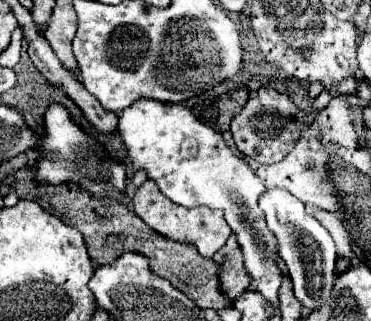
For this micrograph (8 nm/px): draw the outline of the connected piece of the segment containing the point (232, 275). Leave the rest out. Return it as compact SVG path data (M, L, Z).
M231 233L231 237L223 245L223 249L219 249L213 255L213 261L223 265L219 279L221 279L221 289L227 293L229 299L235 299L239 293L243 293L249 287L251 277L243 265L241 247L237 243L235 233Z

